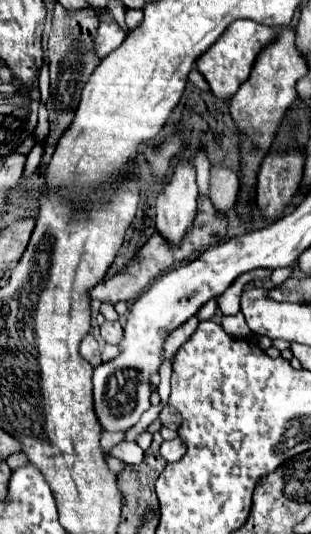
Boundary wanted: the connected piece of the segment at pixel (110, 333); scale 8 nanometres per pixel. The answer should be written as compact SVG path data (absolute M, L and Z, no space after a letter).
M105 321L101 325L101 337L111 343L111 345L117 345L123 337L123 329L121 329L121 323L119 321Z

